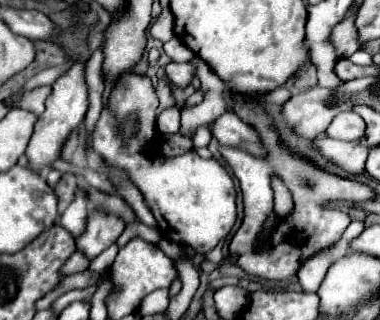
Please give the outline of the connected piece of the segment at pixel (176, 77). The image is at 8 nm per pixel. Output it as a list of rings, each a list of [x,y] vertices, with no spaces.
[[[171,61],[171,63],[165,67],[165,71],[167,71],[169,81],[171,81],[175,87],[181,87],[181,89],[189,87],[189,85],[191,85],[191,79],[195,77],[195,65],[193,65],[193,61],[185,61],[185,63],[173,63],[173,61]]]

